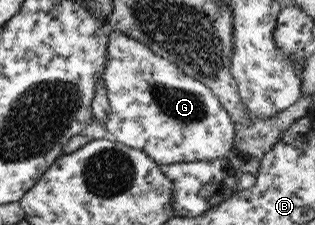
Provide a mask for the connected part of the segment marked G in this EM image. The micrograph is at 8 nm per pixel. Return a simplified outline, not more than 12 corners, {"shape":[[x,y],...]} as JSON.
{"shape":[[113,30],[108,138],[157,165],[225,158],[213,92]]}

